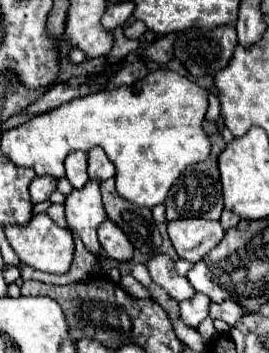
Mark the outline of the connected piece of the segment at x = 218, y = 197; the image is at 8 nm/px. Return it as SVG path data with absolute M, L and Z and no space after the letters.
M207 122L207 132L211 136L211 156L199 164L193 164L189 166L185 172L183 172L183 178L177 182L179 188L183 188L185 192L185 202L179 206L177 202L177 192L181 190L171 190L167 200L165 200L165 206L167 206L167 220L175 220L175 218L205 218L205 220L219 220L221 212L223 212L223 194L221 194L221 182L219 182L219 168L217 168L217 158L219 154L223 152L225 148L225 140L223 136L219 134L219 128L215 122Z

